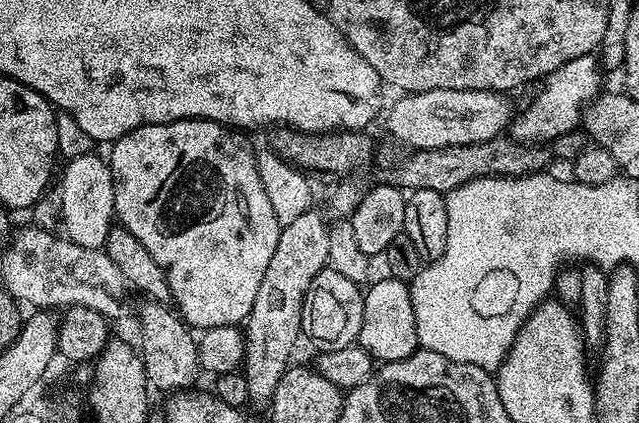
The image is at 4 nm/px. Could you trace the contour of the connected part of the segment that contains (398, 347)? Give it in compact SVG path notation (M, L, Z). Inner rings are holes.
M388 275L364 290L362 326L356 344L373 356L374 362L402 361L418 349L415 307L411 307L409 285Z

